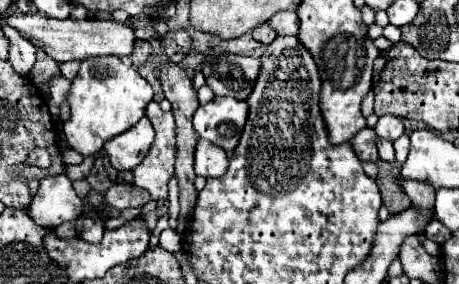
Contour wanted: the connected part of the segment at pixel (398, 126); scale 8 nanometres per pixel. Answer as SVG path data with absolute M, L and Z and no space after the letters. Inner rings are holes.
M381 116L373 130L377 132L379 138L387 138L387 140L395 142L403 134L405 128L403 128L401 118L397 118L397 116Z

